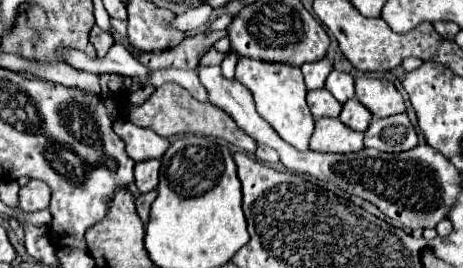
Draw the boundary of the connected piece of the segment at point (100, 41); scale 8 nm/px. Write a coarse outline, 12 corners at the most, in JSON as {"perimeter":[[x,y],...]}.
{"perimeter":[[97,25],[89,31],[97,57],[105,57],[113,39]]}

